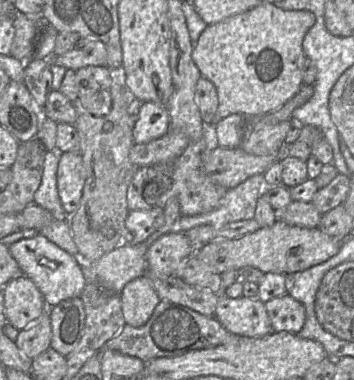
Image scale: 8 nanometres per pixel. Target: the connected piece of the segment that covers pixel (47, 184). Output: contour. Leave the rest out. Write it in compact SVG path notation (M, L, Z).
M57 150L46 152L41 183L34 194L33 203L48 210L57 220L68 220L69 216L62 208L57 189L60 154Z

